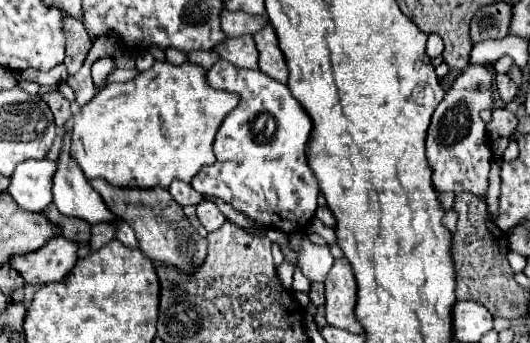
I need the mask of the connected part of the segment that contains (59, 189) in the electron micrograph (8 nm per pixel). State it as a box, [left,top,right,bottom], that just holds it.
[53,135,139,249]

